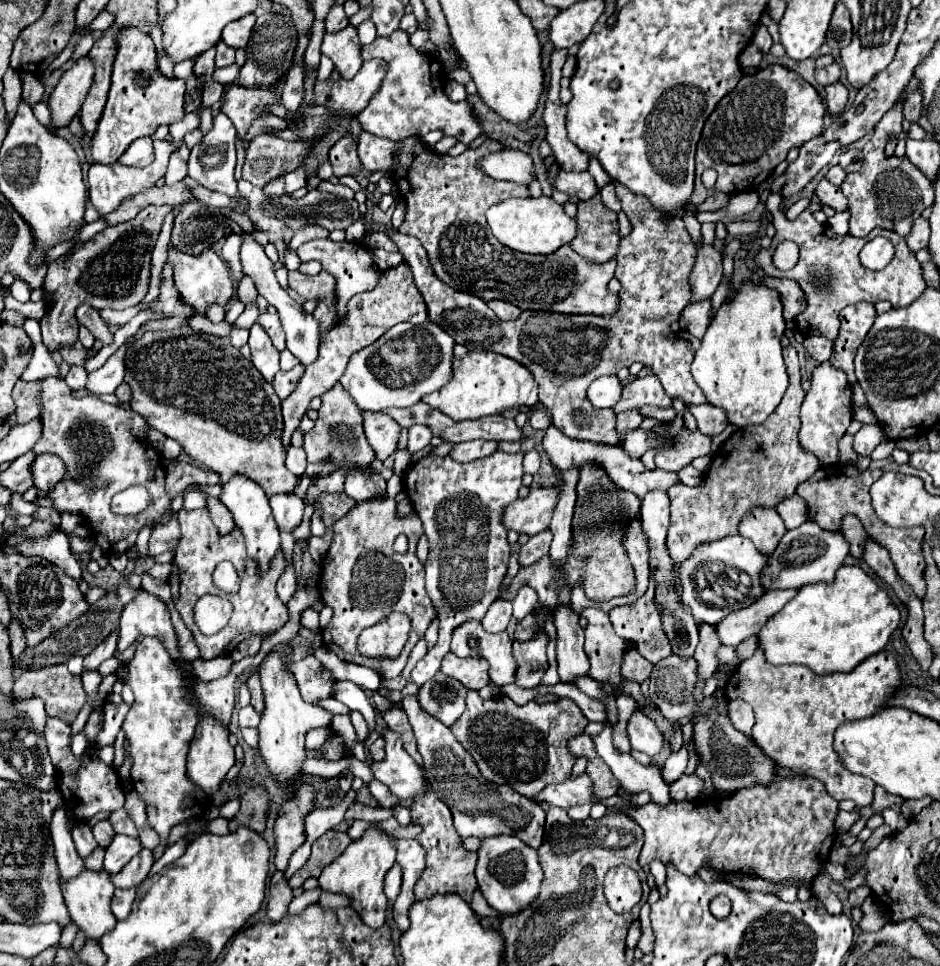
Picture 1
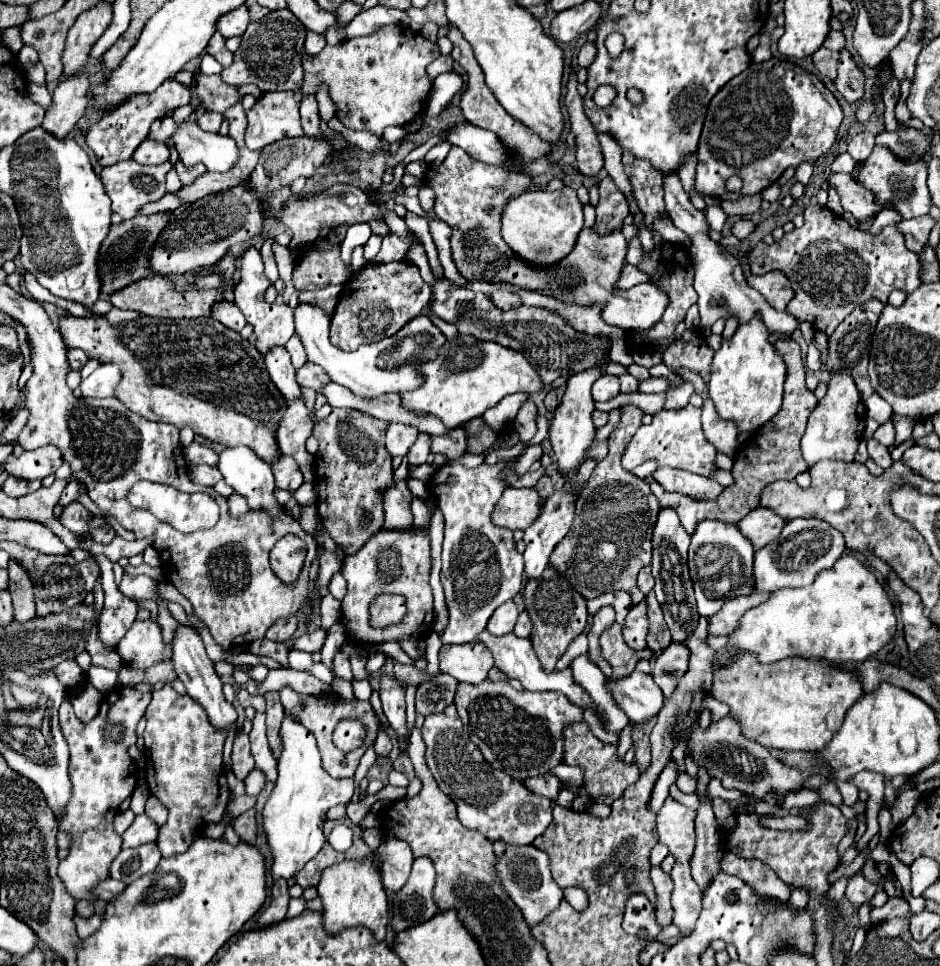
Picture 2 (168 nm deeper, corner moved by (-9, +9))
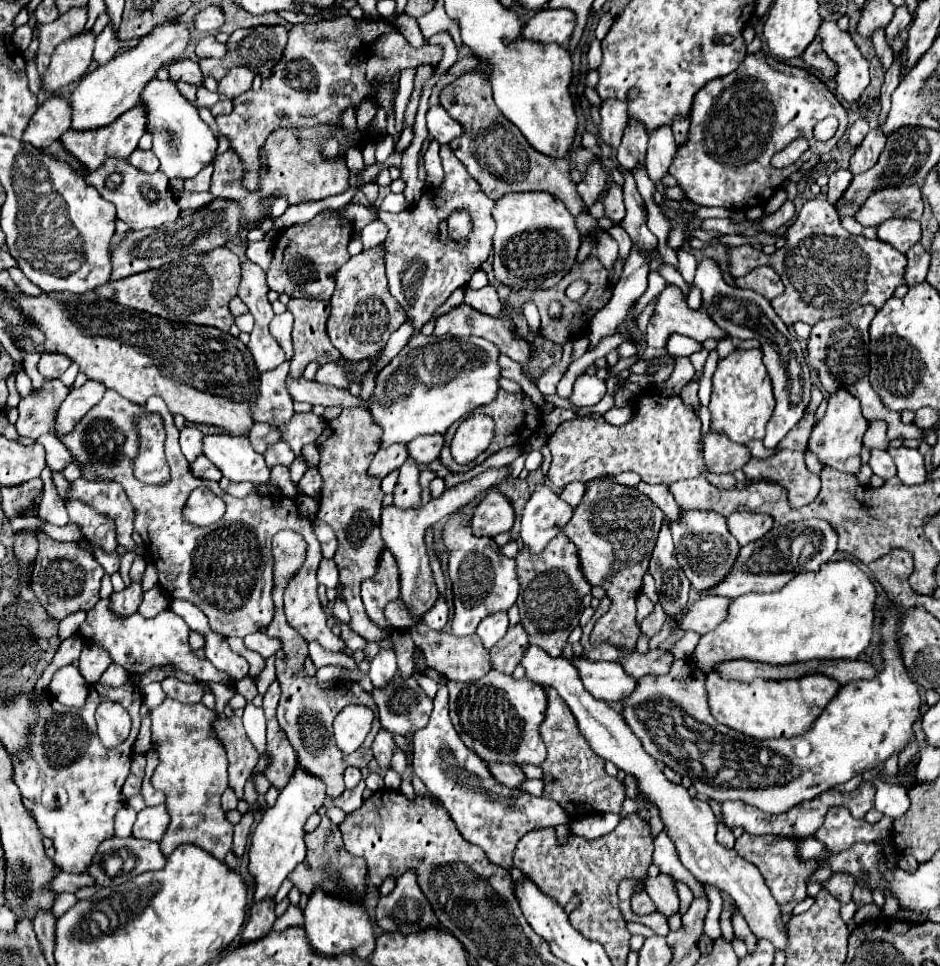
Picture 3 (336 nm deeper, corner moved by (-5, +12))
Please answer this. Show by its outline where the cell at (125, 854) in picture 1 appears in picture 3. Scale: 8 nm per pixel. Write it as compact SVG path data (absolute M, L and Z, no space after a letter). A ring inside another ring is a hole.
M164 804L144 808L142 812L138 812L138 820L134 824L132 836L160 842L164 832L166 832L166 828L168 828L168 824L170 824L170 814L168 814Z

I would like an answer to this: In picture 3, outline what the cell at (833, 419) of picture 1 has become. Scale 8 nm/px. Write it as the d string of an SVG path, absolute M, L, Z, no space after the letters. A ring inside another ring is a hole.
M836 392L828 400L828 410L826 416L820 420L820 424L812 430L808 448L818 454L818 458L826 464L836 468L838 472L846 474L858 474L860 472L860 452L862 452L862 438L864 432L868 430L868 420L862 416L860 402L854 398L850 392Z

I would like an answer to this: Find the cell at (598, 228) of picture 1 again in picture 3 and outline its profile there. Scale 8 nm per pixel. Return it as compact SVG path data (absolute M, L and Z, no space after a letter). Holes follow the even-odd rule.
M612 184L608 188L608 192L602 198L604 208L606 208L606 216L614 222L622 222L624 220L624 198L622 198L622 188L618 184Z

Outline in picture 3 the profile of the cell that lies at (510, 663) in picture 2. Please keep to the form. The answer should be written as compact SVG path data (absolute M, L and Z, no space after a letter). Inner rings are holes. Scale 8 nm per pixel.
M528 646L522 662L526 668L526 676L536 682L542 684L544 688L556 688L558 694L562 696L562 700L568 704L568 708L572 710L576 722L578 722L578 730L580 734L586 738L586 742L590 744L590 748L604 760L610 760L618 770L630 774L636 778L638 784L638 796L644 796L644 800L648 804L652 804L658 810L658 816L668 832L668 838L674 842L676 852L680 862L704 884L714 884L718 886L722 892L726 892L734 904L738 906L740 914L746 918L752 934L756 938L766 938L770 940L776 948L784 950L786 948L786 926L782 922L782 914L780 914L780 906L776 904L776 900L772 898L760 870L746 862L742 856L738 856L736 850L728 850L724 846L720 846L714 838L716 834L716 816L712 812L712 808L696 798L690 798L688 790L684 786L676 786L670 780L666 780L666 776L662 774L662 766L652 760L652 756L648 756L648 752L644 752L640 740L634 736L634 732L628 728L628 724L624 722L622 714L618 714L616 710L612 710L608 704L596 700L582 684L574 664L566 658L552 658L548 656L544 650L536 648L536 646Z

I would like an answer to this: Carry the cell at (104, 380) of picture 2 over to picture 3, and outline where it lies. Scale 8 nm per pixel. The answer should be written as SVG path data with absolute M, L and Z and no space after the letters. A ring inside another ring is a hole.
M88 380L78 390L70 390L70 394L66 396L66 400L62 402L62 406L58 408L58 414L56 414L56 436L58 438L68 436L68 432L72 432L76 422L80 422L82 416L86 416L86 412L96 402L100 402L104 392L106 392L104 384L92 382L92 380Z

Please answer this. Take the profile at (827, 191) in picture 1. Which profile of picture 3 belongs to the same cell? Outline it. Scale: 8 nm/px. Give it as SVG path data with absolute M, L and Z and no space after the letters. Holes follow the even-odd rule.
M918 186L906 188L884 188L874 192L856 214L862 226L880 226L890 218L912 218L920 220L924 210L922 194Z

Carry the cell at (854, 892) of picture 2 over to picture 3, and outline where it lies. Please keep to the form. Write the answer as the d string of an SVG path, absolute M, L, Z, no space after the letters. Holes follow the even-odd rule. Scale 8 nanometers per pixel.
M830 876L826 882L822 882L822 888L828 890L830 894L836 894L842 904L852 900L854 884L852 884L852 880L848 880L848 876L846 878L844 876Z

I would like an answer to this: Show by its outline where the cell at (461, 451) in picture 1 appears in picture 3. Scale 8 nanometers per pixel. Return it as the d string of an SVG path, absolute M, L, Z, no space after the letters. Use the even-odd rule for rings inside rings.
M416 436L406 444L408 458L416 460L416 464L428 464L440 456L444 438L442 436Z

